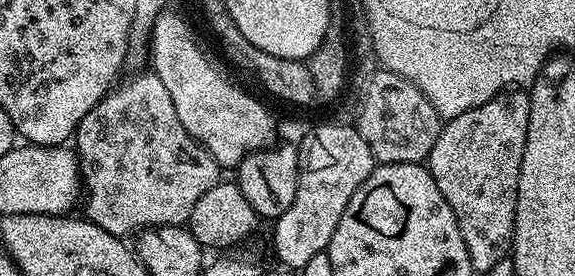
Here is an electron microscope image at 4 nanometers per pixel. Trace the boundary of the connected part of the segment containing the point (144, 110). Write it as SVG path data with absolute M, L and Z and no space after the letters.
M146 72L129 78L124 85L116 84L110 93L106 93L97 107L81 119L73 138L81 185L85 190L85 205L87 201L86 220L115 237L126 238L127 233L134 234L156 225L186 226L193 207L197 207L197 199L221 180L221 167L213 155L209 155L205 146L197 143L197 139L181 127L181 119L177 119L177 111L173 107L173 99L169 99L165 83L161 83L155 72Z

